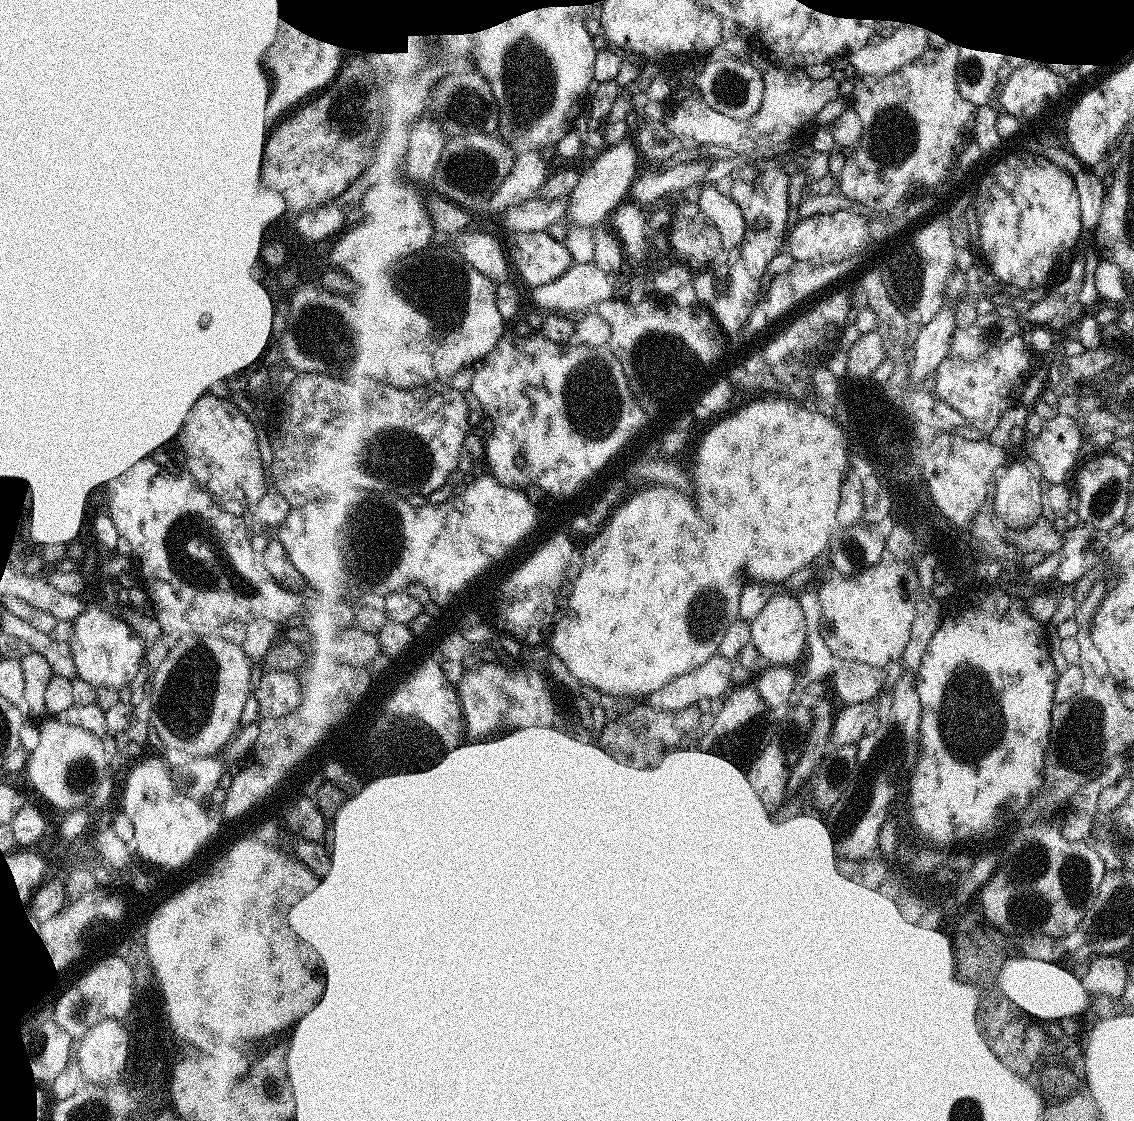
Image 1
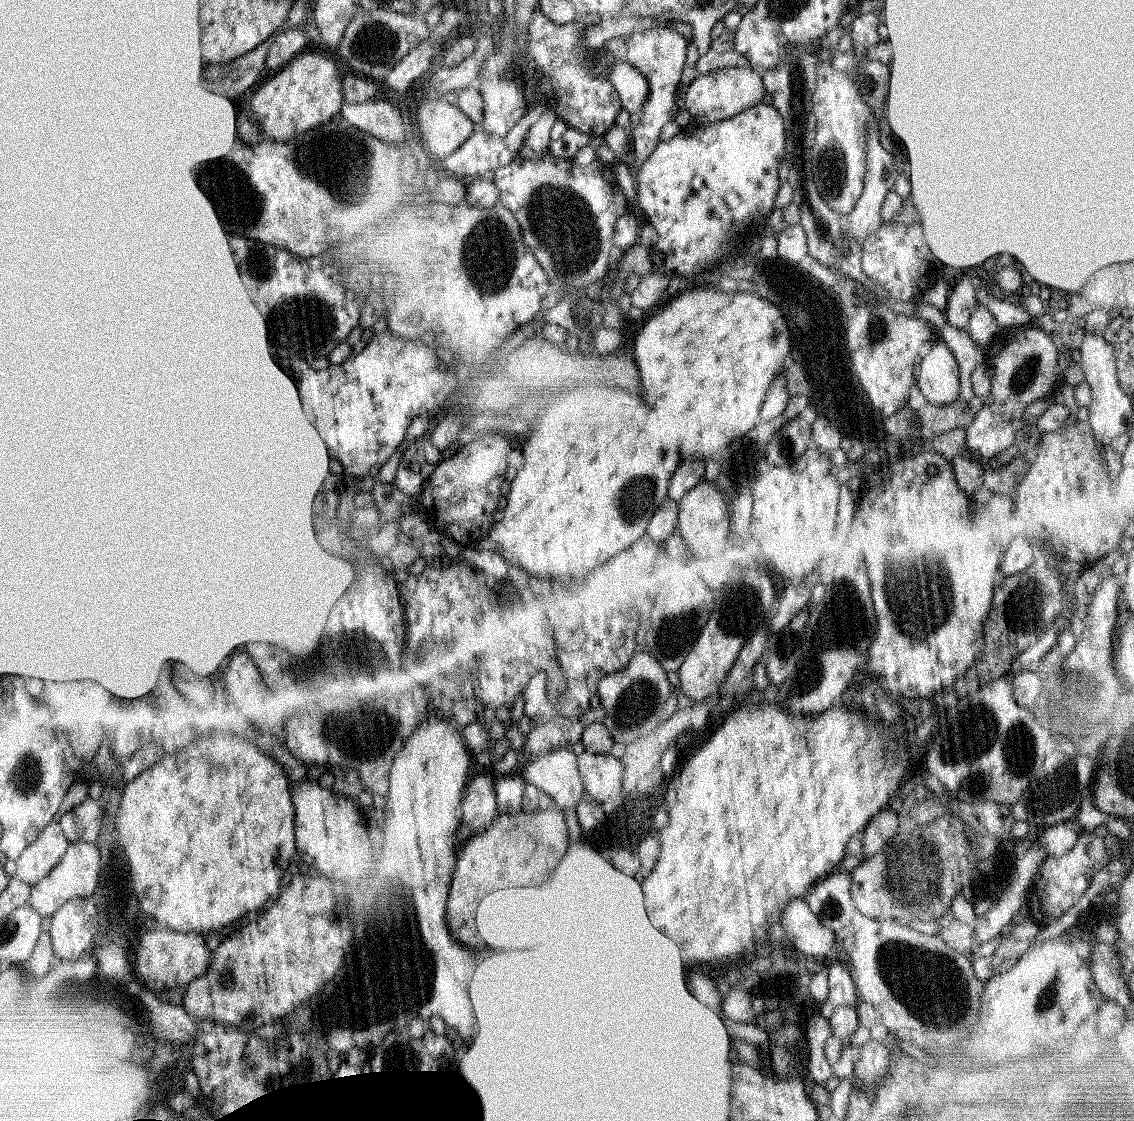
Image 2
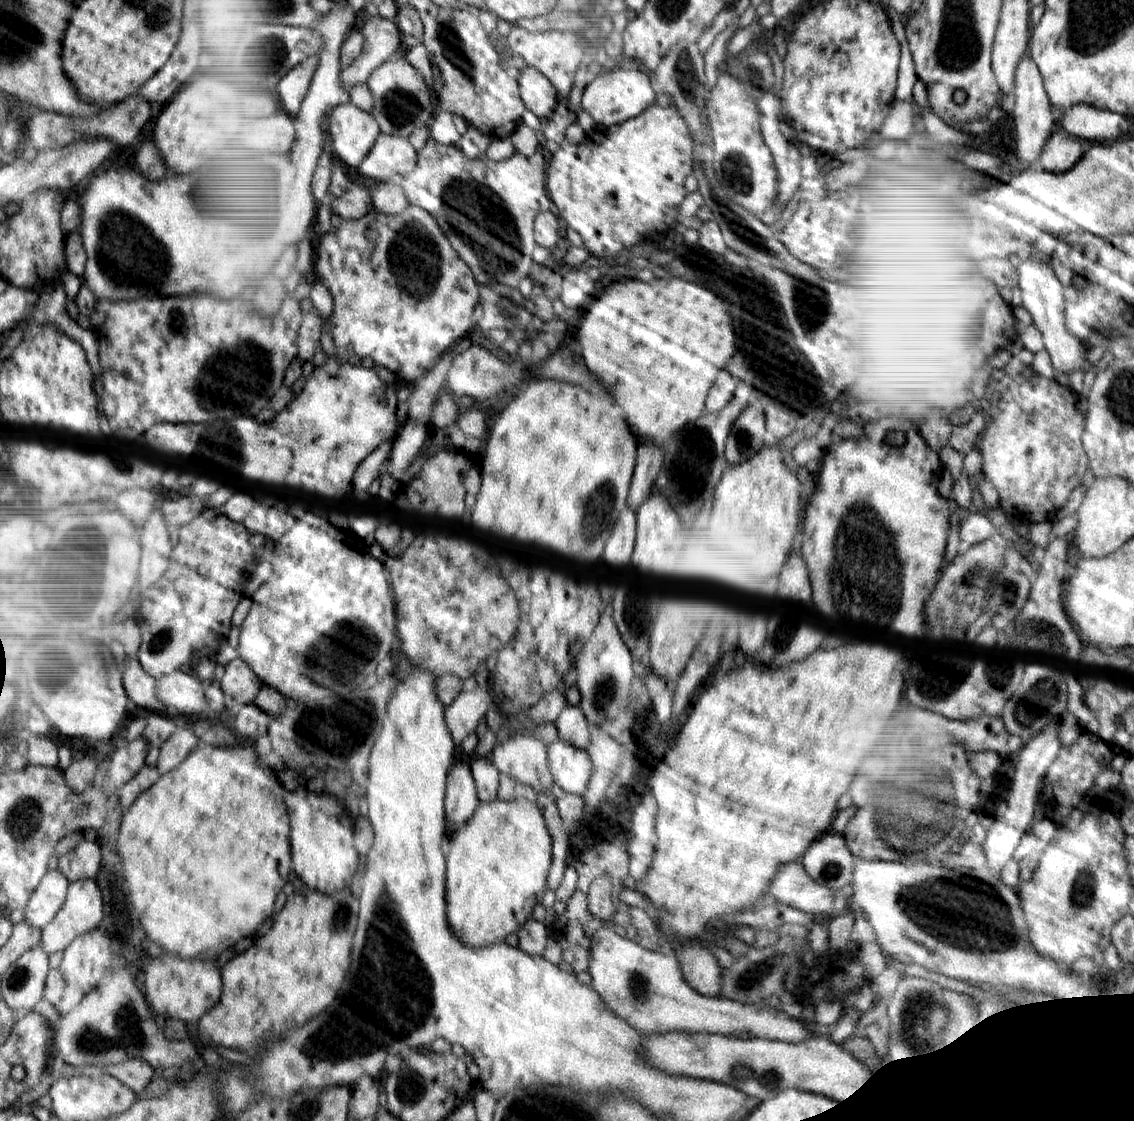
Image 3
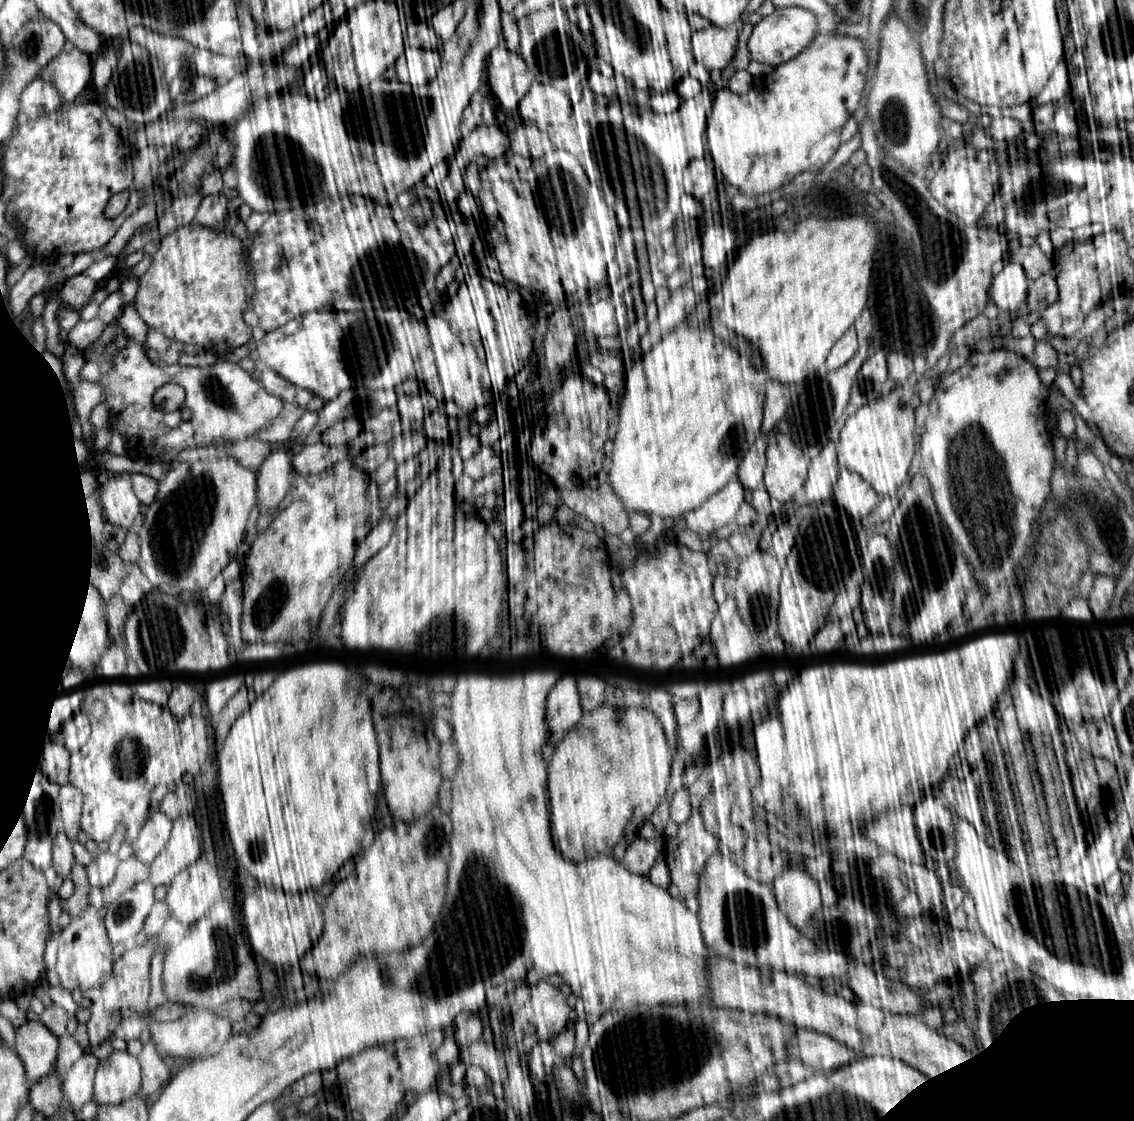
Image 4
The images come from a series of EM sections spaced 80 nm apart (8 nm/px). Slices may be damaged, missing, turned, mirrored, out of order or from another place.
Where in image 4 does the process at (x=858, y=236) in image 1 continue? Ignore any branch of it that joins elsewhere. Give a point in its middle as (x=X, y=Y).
(x=778, y=38)

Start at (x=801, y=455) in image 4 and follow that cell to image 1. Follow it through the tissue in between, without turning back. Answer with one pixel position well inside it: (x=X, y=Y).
(x=778, y=635)

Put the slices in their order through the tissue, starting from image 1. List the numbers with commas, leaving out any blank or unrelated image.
1, 2, 3, 4

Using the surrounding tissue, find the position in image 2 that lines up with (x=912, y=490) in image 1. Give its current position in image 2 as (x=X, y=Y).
(x=838, y=373)

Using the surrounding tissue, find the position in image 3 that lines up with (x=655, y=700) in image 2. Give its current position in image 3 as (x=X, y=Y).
(x=625, y=689)

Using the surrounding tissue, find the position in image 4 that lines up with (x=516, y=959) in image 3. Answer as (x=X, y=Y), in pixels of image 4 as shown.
(x=620, y=881)

